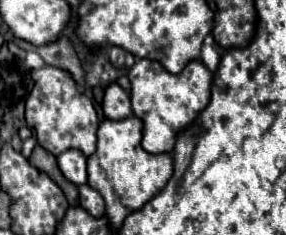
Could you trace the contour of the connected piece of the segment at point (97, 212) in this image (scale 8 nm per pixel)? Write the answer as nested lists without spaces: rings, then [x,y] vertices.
[[[82,184],[82,186],[78,186],[78,190],[80,190],[80,206],[84,208],[84,210],[88,210],[92,216],[102,216],[104,214],[104,200],[102,200],[102,196],[100,196],[100,192],[96,192],[92,186],[88,186],[88,184]]]

